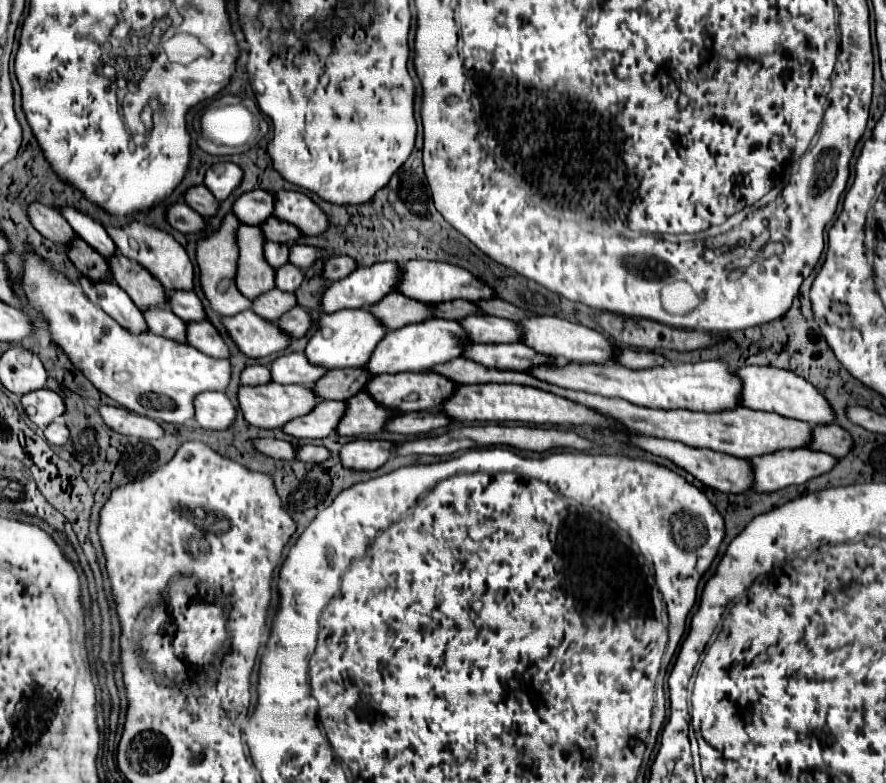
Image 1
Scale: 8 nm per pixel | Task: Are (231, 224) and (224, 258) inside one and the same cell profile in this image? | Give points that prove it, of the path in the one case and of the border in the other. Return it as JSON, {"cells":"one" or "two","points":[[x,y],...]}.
{"cells":"one","points":[[221,241]]}

